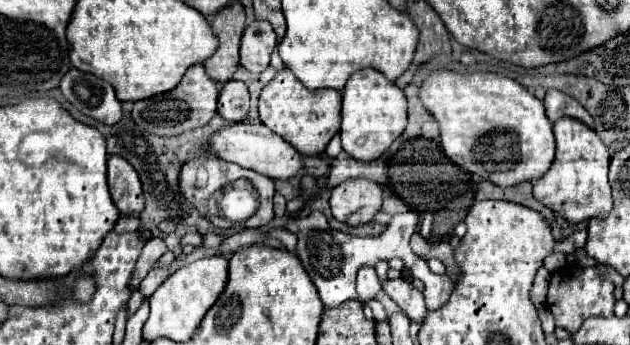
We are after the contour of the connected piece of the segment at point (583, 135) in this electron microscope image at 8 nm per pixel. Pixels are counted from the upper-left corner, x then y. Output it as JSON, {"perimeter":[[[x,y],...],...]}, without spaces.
{"perimeter":[[[570,116],[556,120],[554,136],[556,156],[550,170],[534,182],[534,196],[570,222],[590,220],[592,216],[604,218],[612,208],[612,194],[608,184],[608,148],[592,128]]]}

